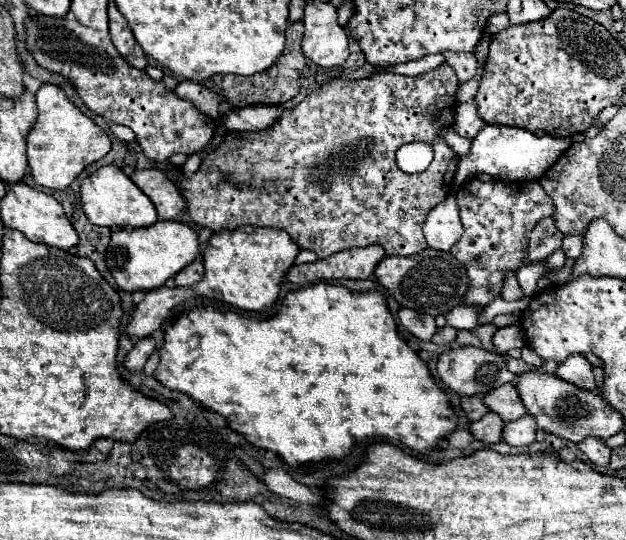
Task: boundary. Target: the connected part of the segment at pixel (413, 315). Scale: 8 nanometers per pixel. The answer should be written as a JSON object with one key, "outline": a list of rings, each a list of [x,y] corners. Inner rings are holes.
{"outline":[[[401,308],[401,310],[399,310],[399,320],[401,320],[401,324],[403,324],[411,334],[415,334],[419,340],[425,340],[425,342],[429,342],[431,336],[435,334],[435,330],[437,330],[435,318],[429,316],[429,314],[421,314],[421,312],[417,312],[417,310]]]}

